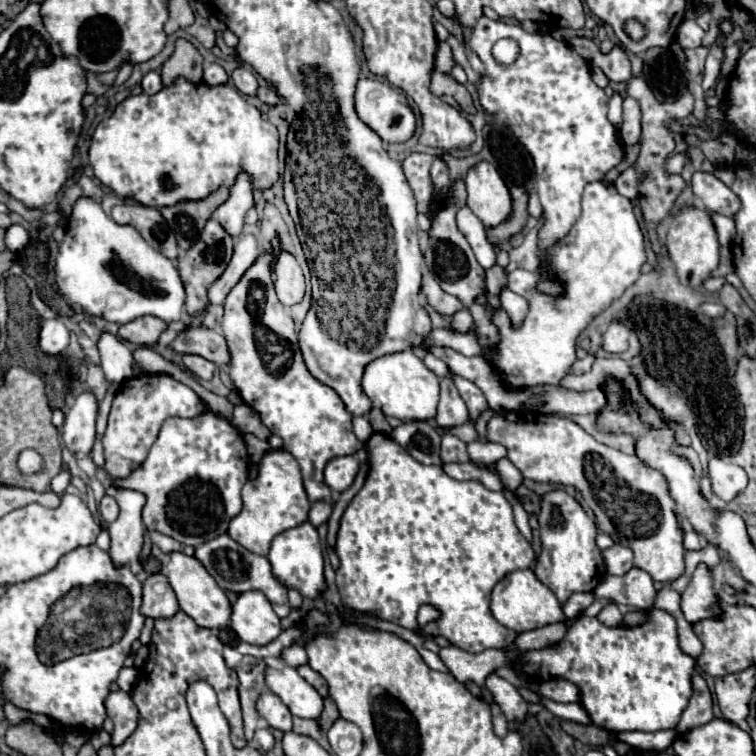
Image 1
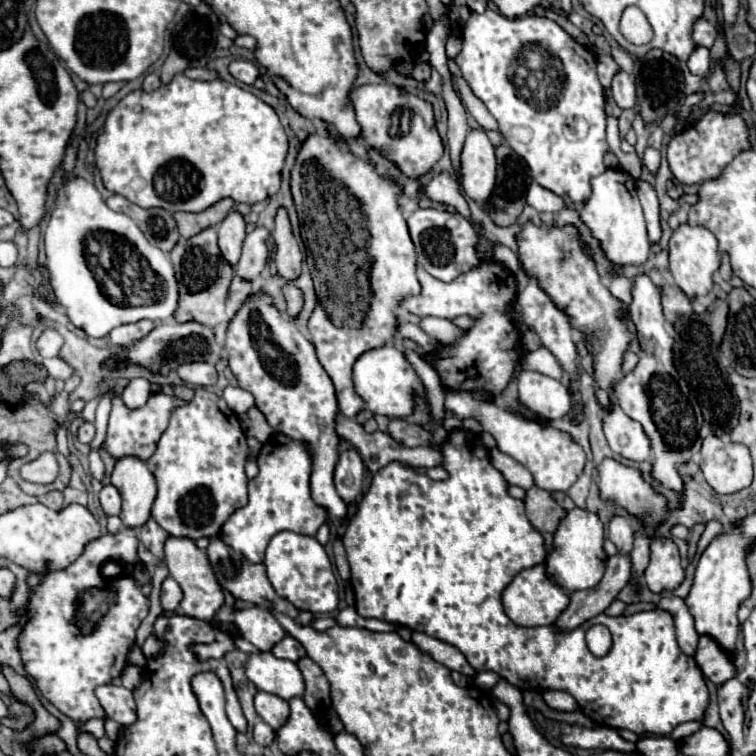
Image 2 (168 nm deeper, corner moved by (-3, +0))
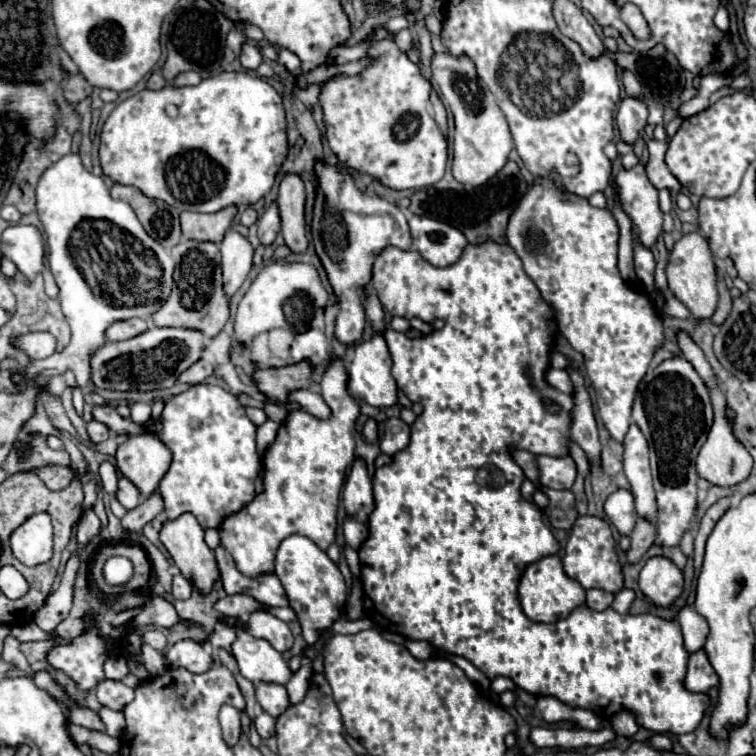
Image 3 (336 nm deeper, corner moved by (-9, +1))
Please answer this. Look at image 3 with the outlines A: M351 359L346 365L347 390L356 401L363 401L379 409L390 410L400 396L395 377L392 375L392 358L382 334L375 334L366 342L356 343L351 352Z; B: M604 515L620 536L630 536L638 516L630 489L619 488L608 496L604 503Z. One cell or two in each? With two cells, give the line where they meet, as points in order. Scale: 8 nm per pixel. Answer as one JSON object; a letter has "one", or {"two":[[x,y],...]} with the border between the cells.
{"A":"one","B":"one"}

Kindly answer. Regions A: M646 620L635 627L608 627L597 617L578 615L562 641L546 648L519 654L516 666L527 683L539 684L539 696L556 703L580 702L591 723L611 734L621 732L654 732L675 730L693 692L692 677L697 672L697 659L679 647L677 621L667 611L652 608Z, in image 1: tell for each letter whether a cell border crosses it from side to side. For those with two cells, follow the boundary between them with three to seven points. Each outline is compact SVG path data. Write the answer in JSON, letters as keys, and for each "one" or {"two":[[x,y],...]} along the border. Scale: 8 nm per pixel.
{"A":{"two":[[539,684],[549,678],[569,680],[578,690],[580,701]]}}

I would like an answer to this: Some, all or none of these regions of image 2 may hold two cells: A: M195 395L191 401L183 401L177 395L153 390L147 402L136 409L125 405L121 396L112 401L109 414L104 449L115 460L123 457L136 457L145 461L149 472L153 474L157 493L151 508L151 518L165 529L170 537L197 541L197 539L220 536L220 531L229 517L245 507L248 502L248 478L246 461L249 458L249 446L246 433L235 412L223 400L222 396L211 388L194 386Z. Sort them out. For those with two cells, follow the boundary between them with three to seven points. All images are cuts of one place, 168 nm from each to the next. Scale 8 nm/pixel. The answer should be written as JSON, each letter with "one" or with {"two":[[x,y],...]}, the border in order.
{"A":{"two":[[188,402],[178,406],[170,414],[168,424],[146,462]]}}

